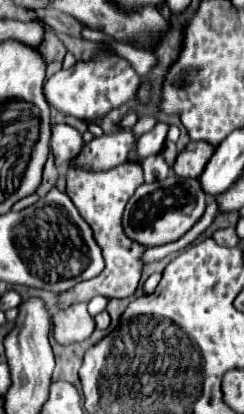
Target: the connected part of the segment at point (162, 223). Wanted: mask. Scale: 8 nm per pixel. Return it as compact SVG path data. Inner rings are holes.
M170 173L164 181L156 181L150 185L144 183L134 191L134 195L126 203L122 227L132 241L138 241L144 247L166 245L178 241L202 217L204 207L206 195L200 189L198 179L184 179Z

